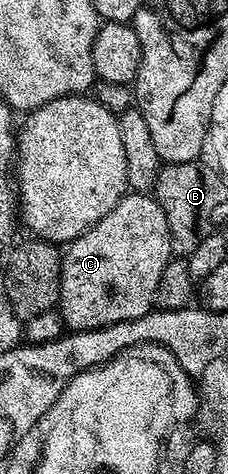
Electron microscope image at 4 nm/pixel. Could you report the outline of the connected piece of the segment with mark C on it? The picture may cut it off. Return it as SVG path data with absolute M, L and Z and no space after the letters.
M129 192L94 227L90 227L81 237L67 242L63 250L60 273L60 299L58 312L69 330L86 332L91 329L105 329L107 325L117 325L123 321L133 321L153 312L158 291L158 279L166 271L174 254L170 243L170 227L166 215L148 193Z

